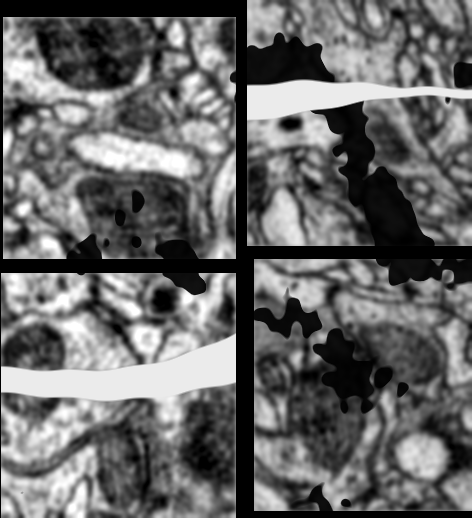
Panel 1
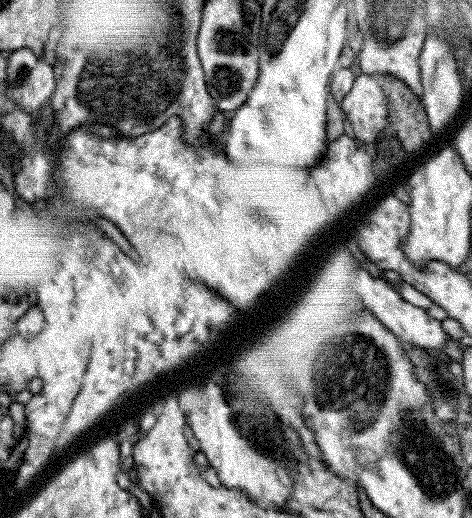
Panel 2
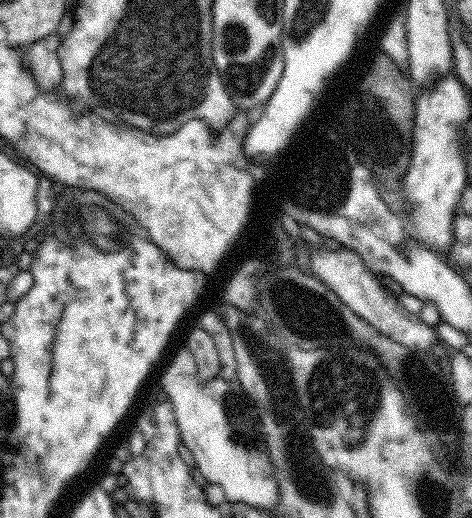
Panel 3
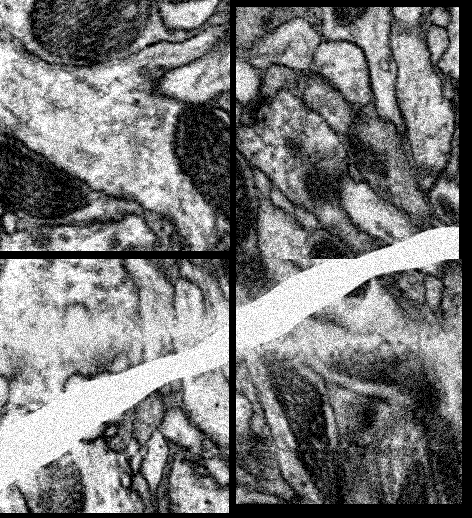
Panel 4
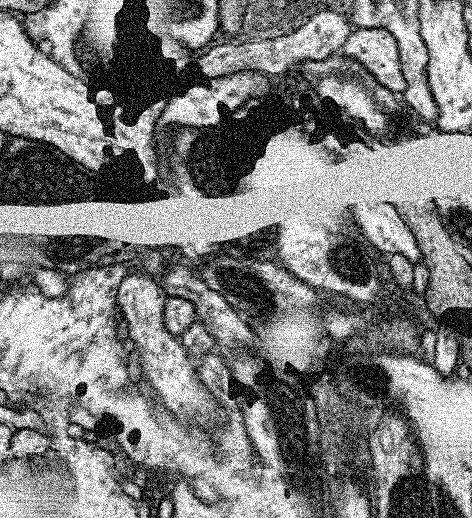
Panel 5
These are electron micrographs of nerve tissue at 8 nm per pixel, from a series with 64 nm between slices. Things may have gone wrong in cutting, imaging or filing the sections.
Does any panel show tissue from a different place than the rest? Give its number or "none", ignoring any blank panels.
1

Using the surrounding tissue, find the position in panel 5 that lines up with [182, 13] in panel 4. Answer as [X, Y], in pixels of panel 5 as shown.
[189, 38]

